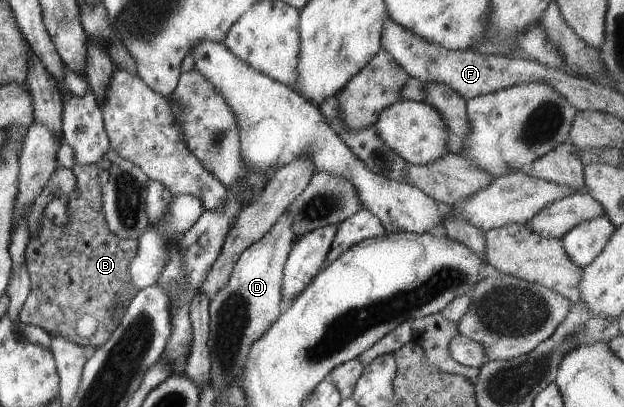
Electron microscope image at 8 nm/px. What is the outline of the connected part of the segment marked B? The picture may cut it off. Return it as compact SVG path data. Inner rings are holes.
M80 164L80 165L78 165L78 167L76 167L76 168L75 168L75 169L74 169L74 172L75 172L75 173L76 173L76 174L77 174L77 180L76 180L76 186L77 186L77 189L78 189L78 190L79 190L79 193L78 193L78 197L77 197L77 198L76 198L76 199L73 199L73 200L72 200L72 199L68 199L68 201L66 201L66 205L67 205L67 212L68 212L68 215L69 215L69 222L68 222L68 223L67 223L67 224L66 224L66 225L63 225L63 226L61 226L61 225L58 225L58 224L57 224L57 223L54 223L54 222L53 222L53 221L52 221L52 220L51 220L51 219L50 219L50 218L49 218L49 217L46 217L46 216L45 216L45 213L44 213L44 216L42 216L42 217L41 217L41 220L40 220L40 221L39 221L39 225L40 225L40 227L39 227L39 230L38 230L38 231L37 231L37 234L34 234L34 235L33 235L33 236L30 236L30 241L29 241L29 242L28 242L28 245L27 245L27 246L26 246L26 249L25 249L25 258L26 258L26 263L25 263L25 264L26 264L26 265L27 265L27 270L28 270L28 273L29 273L29 278L30 278L30 281L31 281L31 290L30 290L30 291L29 291L29 294L28 294L28 297L27 297L27 298L26 298L26 299L25 299L25 302L24 302L24 303L23 303L23 304L22 304L22 309L21 309L21 310L20 310L20 313L19 313L19 320L20 320L20 321L21 321L21 322L22 322L22 323L23 323L23 324L26 324L26 325L28 325L28 326L30 326L30 327L32 327L32 328L34 328L34 329L35 329L35 331L38 331L38 332L43 332L43 333L46 333L46 334L48 334L48 335L50 335L50 336L55 336L55 335L61 335L61 336L62 336L62 337L65 337L65 338L66 338L66 339L67 339L67 340L68 340L68 341L70 341L70 342L72 342L72 343L73 343L73 344L76 344L76 345L79 345L79 346L80 346L80 347L83 347L83 348L84 348L84 349L87 349L87 350L89 350L89 351L94 351L94 350L95 350L95 349L98 349L98 348L99 348L99 347L102 347L102 344L103 344L103 343L106 343L106 340L107 340L107 339L108 339L108 338L109 338L109 337L110 337L110 334L111 334L111 333L112 333L112 332L113 332L113 331L114 331L114 330L115 330L115 327L116 327L116 326L117 326L117 325L118 325L118 324L119 324L119 321L120 321L120 320L121 320L121 317L122 317L122 316L123 316L123 315L122 315L122 314L119 314L119 311L120 311L120 312L125 312L125 309L126 309L126 308L127 308L127 307L128 307L128 304L129 304L129 303L130 303L130 302L131 302L131 299L132 299L132 298L133 298L133 297L134 297L134 296L135 296L135 295L136 295L136 292L137 292L137 291L136 291L136 290L130 290L130 291L129 291L129 286L130 286L130 285L131 285L131 283L130 283L130 281L131 281L131 277L130 277L130 274L129 274L129 267L130 267L130 264L131 264L131 263L132 263L132 260L133 260L133 259L134 259L134 258L135 258L135 255L136 255L136 254L137 254L137 247L138 247L138 245L139 245L139 243L138 243L138 242L137 242L137 241L138 241L138 239L122 239L122 238L119 238L119 237L116 237L116 236L115 236L115 235L114 235L114 234L112 234L112 233L111 233L111 231L110 231L110 229L108 229L108 226L107 226L107 225L106 225L106 220L105 220L105 215L104 215L104 212L103 212L103 201L102 201L102 190L101 190L101 183L100 183L100 180L99 180L99 177L98 177L98 172L99 172L99 169L98 169L98 166L97 166L97 165L96 165L96 164L92 164L92 165L90 165L90 164L88 164L88 165L82 165L82 164ZM119 293L120 293L120 294L121 294L121 301L122 301L122 303L121 303L121 304L120 304L120 305L119 305L119 311L118 311L118 310L117 310L117 307L116 307L116 306L114 306L114 305L115 305L115 300L116 300L116 299L117 299L117 296L118 296L118 295L119 295Z

